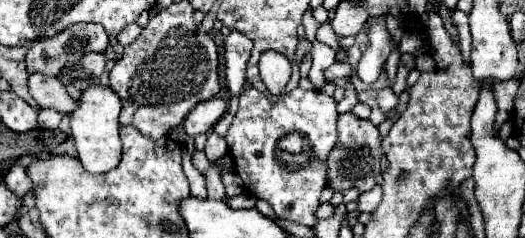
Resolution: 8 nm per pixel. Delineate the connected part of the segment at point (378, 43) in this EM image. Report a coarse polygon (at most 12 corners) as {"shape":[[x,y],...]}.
{"shape":[[383,17],[365,23],[369,43],[357,65],[365,83],[377,81],[393,51]]}

